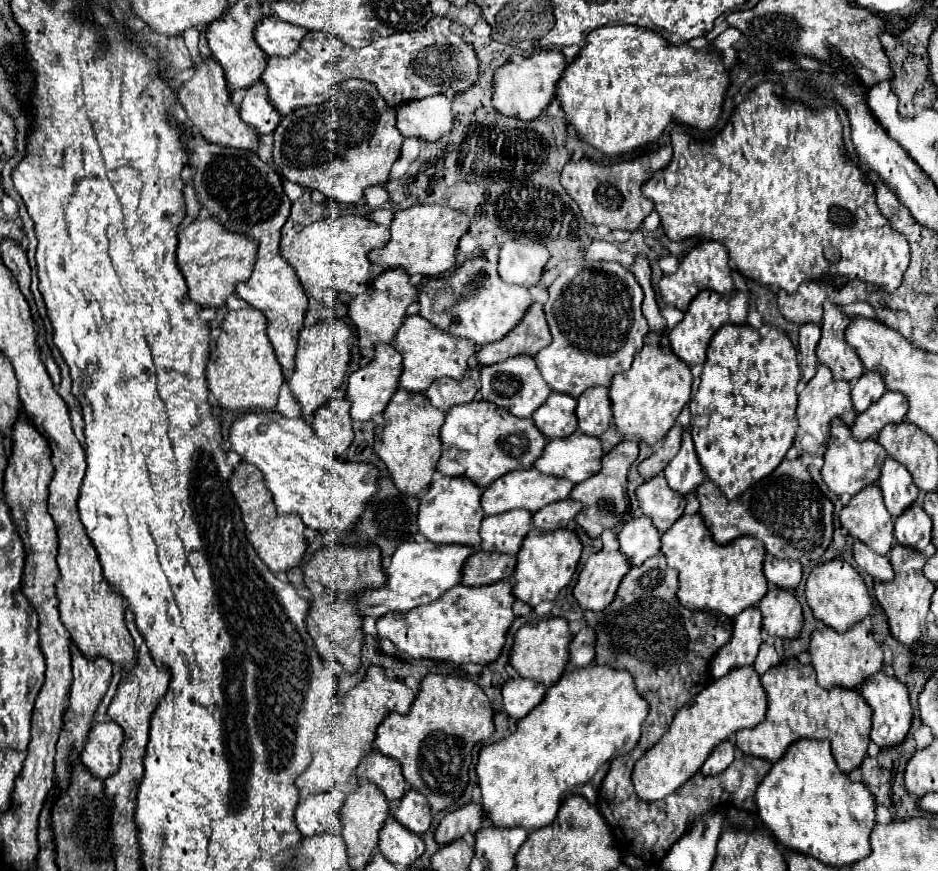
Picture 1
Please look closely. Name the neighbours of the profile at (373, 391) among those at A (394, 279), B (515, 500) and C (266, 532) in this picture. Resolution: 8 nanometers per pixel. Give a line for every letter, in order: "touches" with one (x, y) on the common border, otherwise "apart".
A: touches (373, 348)
B: apart
C: apart

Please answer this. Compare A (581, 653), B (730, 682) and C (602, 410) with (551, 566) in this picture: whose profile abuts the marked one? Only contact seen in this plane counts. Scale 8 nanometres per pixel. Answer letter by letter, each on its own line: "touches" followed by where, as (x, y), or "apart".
A: apart
B: apart
C: apart

